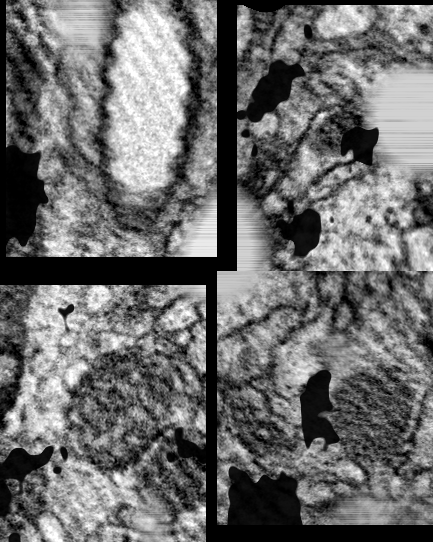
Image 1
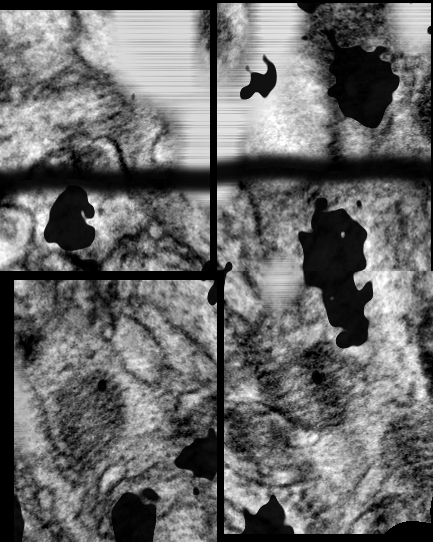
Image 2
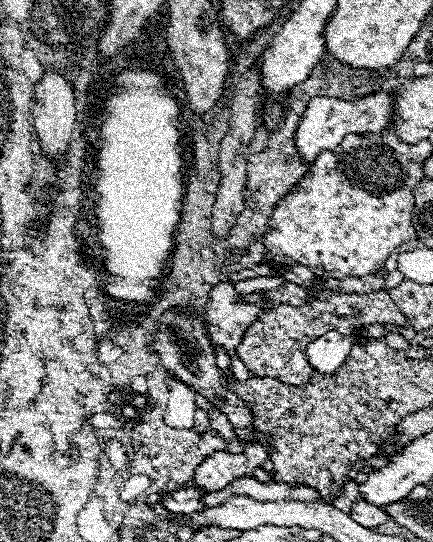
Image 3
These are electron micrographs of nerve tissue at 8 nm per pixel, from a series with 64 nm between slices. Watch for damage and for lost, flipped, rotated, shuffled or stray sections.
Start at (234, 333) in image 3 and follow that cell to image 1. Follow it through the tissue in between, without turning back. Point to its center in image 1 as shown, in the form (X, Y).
(179, 316)

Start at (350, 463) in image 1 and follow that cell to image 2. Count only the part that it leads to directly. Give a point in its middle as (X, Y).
(113, 475)

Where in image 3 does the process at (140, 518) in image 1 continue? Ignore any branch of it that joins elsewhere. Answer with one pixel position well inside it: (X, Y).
(186, 501)

